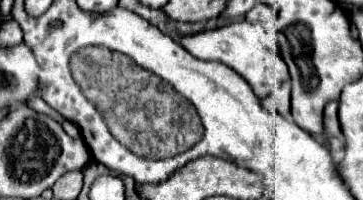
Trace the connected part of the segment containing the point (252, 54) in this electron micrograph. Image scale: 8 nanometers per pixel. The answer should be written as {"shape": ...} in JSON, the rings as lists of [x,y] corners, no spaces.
{"shape":[[[231,23],[213,31],[203,31],[191,37],[183,37],[181,45],[197,59],[205,61],[221,61],[223,65],[237,71],[253,89],[259,99],[265,99],[273,89],[281,87],[289,81],[287,65],[279,53],[279,45],[275,41],[275,33],[267,31],[263,23]]]}

